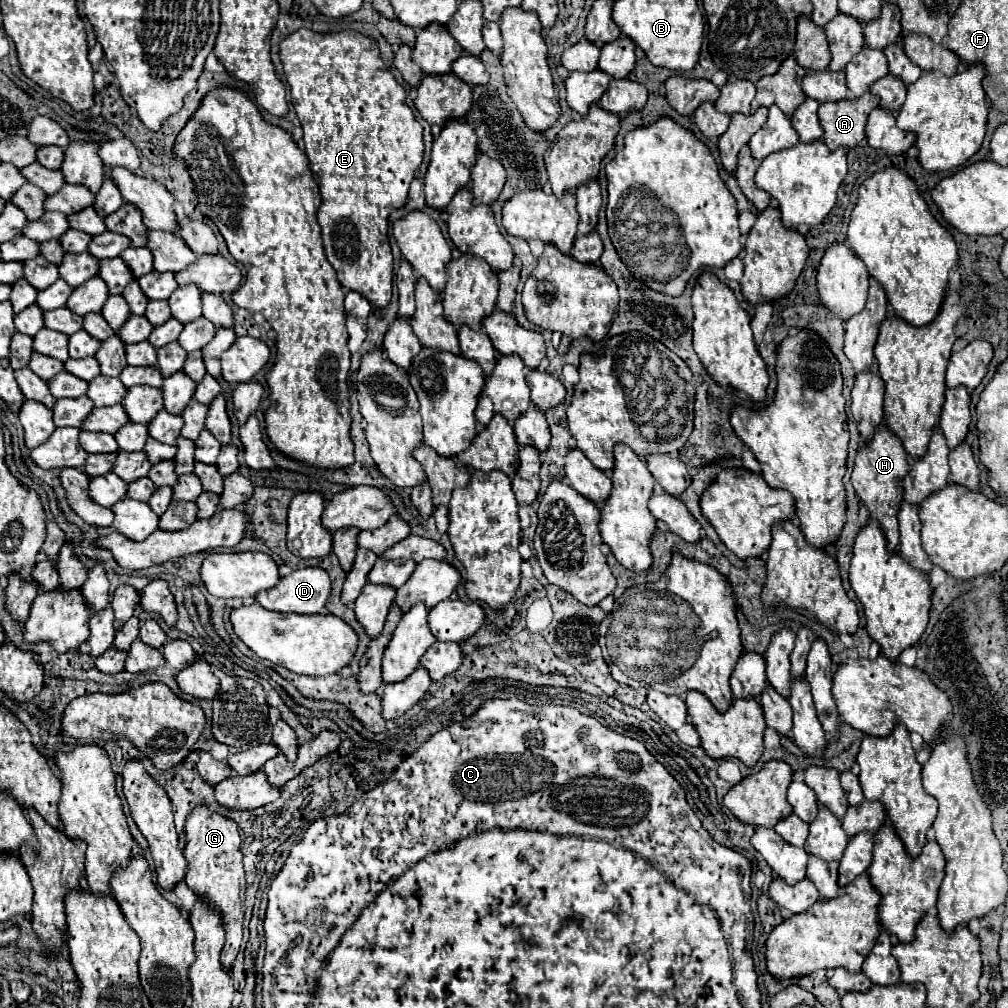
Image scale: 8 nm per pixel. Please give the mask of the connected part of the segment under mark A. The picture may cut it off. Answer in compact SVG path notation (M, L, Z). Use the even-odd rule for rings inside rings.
M865 93L863 97L851 101L837 101L819 105L819 121L823 127L823 141L829 151L839 147L853 149L865 139L865 123L869 113L877 107L877 97Z

